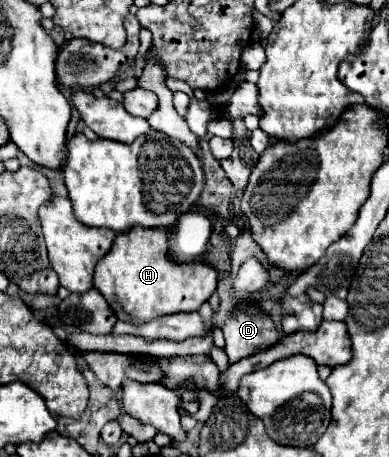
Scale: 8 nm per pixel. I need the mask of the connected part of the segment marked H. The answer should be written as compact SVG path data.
M140 225L132 227L126 233L116 235L110 253L98 261L96 273L94 273L94 287L106 297L116 317L122 321L134 321L134 323L146 323L168 313L198 311L198 307L204 301L208 301L210 295L216 291L216 283L218 283L218 275L210 265L202 261L176 263L168 257L168 233L164 229L148 229Z

